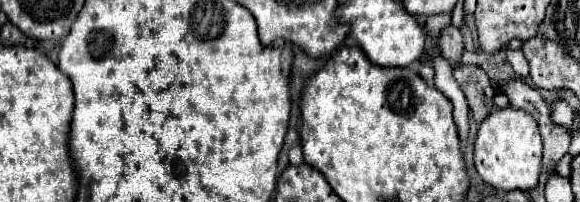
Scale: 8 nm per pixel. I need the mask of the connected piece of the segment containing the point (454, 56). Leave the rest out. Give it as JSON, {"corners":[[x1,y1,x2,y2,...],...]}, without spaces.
{"corners":[[448,25,446,29,442,29,442,33,440,33,440,49,442,49,442,57,446,61,450,61,452,65,460,63,464,43,462,43,460,31,454,25]]}

